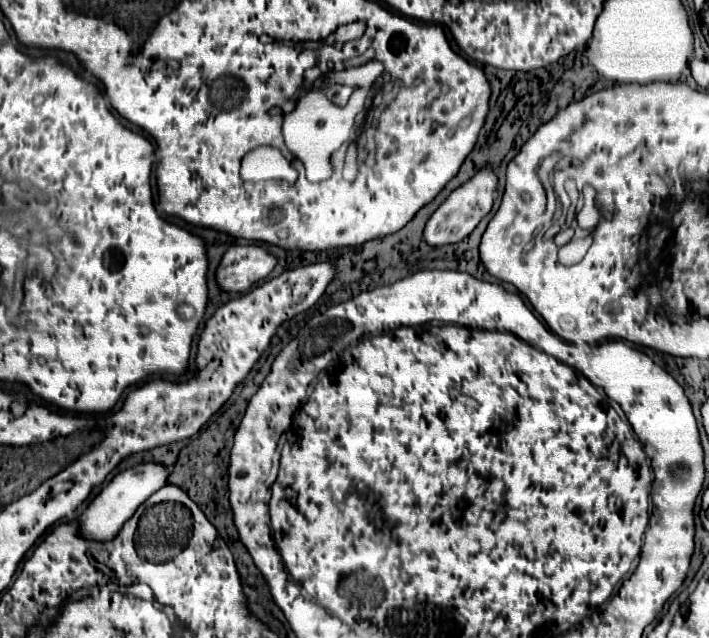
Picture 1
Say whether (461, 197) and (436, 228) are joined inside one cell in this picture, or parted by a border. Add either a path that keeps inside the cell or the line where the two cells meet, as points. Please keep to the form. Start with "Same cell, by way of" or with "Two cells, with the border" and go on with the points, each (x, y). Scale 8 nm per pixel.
Same cell, by way of (433, 224)

